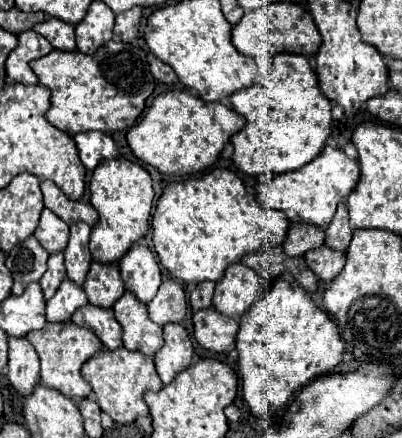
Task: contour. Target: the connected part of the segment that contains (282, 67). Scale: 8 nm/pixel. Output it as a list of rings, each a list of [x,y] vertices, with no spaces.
[[[293,54],[275,56],[269,72],[259,74],[253,86],[235,92],[231,96],[231,104],[247,120],[245,128],[231,138],[231,144],[235,148],[233,164],[237,166],[237,170],[249,176],[261,176],[261,174],[275,176],[305,166],[307,162],[319,156],[319,152],[325,148],[327,136],[331,134],[331,102],[321,94],[317,76],[305,56],[293,56]]]

